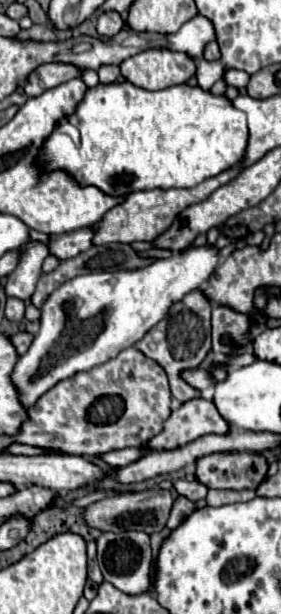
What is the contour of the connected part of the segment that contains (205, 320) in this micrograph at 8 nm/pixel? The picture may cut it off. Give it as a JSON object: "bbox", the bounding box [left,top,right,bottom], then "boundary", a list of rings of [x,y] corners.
{"bbox":[135,288,211,402],"boundary":[[[201,288],[191,290],[189,294],[185,294],[179,302],[175,302],[169,308],[169,314],[157,326],[153,326],[135,344],[135,348],[143,352],[147,358],[155,360],[167,372],[173,398],[177,398],[179,402],[185,402],[185,400],[191,400],[193,396],[199,396],[189,384],[185,384],[179,378],[179,372],[185,368],[199,366],[199,362],[211,350],[211,300],[203,294]]]}

